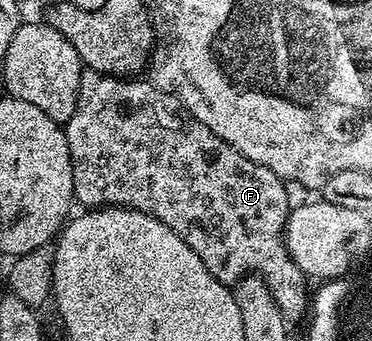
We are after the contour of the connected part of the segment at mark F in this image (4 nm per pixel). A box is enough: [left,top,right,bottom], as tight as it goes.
[63,71,311,322]

